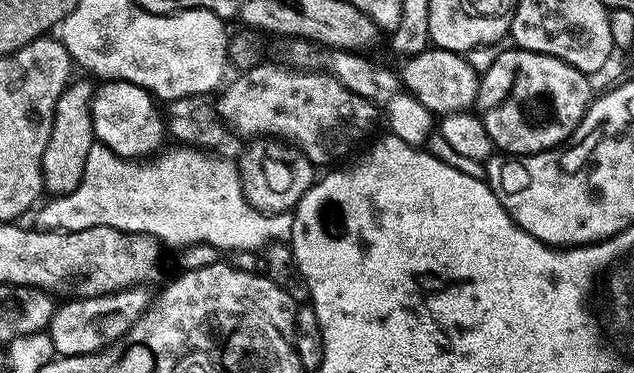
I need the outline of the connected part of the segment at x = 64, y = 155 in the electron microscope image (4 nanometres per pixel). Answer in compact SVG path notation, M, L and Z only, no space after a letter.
M73 79L58 98L55 106L54 126L51 128L50 142L43 154L44 189L52 196L72 193L81 184L85 173L86 158L96 143L93 130L92 104L95 85L93 81Z

